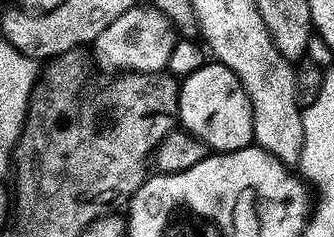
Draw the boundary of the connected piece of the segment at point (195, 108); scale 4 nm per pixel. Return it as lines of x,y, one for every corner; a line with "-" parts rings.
204,64
182,78
178,86
178,124
190,135
203,141
208,150
231,153
234,149
248,148
255,136
255,112
251,109
251,101
243,84
228,65
211,64
215,65

